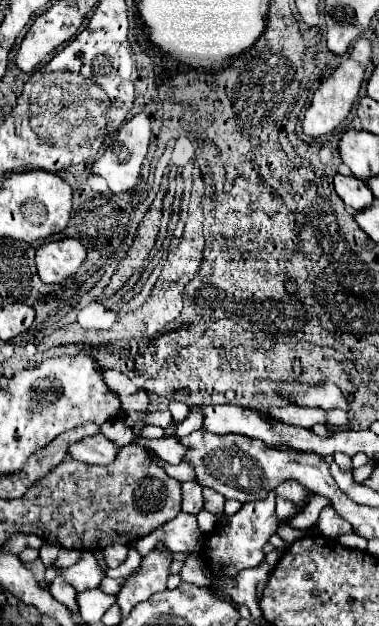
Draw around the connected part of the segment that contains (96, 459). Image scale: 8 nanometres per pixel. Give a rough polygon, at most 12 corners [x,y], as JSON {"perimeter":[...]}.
{"perimeter":[[103,434],[69,446],[69,456],[85,464],[109,464],[119,446]]}

